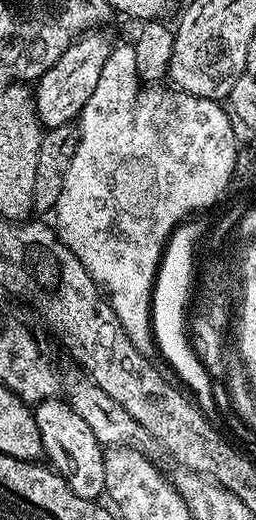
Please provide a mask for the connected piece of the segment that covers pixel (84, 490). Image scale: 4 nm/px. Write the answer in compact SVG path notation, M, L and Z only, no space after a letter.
M64 398L41 400L34 411L47 463L67 482L70 490L78 494L78 498L99 501L105 495L106 462L105 449L98 438L94 438L94 430L90 430L90 425L78 415L78 410L70 407Z

